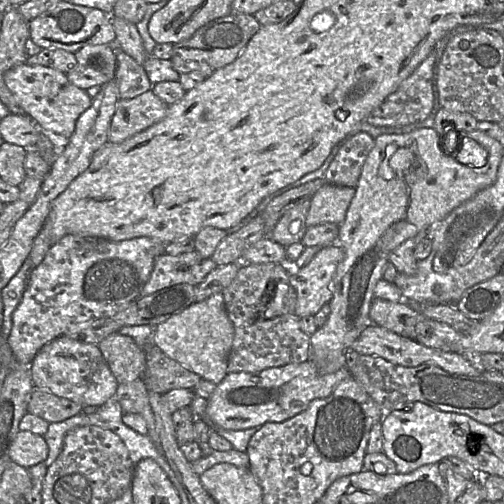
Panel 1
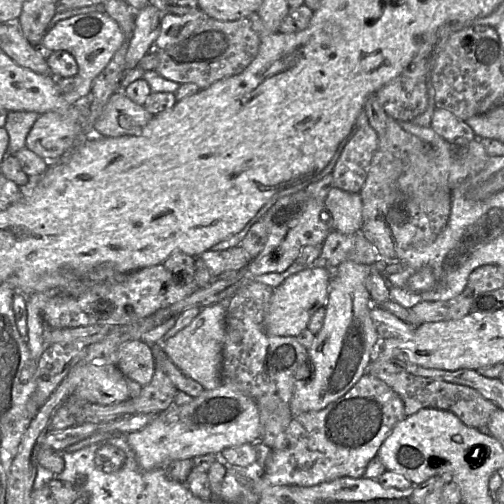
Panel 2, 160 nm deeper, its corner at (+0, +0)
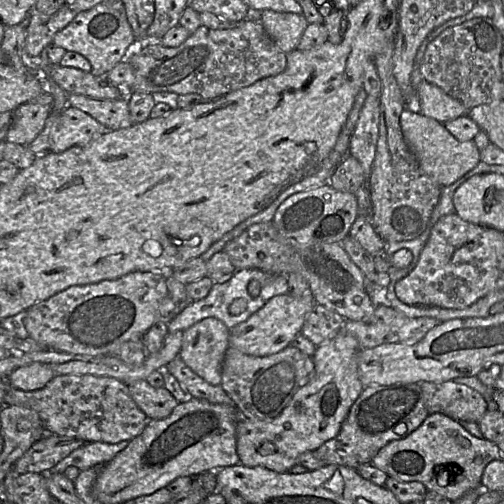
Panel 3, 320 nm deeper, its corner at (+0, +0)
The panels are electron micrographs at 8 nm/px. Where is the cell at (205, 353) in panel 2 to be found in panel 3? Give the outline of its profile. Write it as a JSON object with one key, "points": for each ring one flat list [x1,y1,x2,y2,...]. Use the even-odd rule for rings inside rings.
{"points":[[205,318,183,334,179,358,211,385,220,385,222,365,229,347,229,329,217,318]]}

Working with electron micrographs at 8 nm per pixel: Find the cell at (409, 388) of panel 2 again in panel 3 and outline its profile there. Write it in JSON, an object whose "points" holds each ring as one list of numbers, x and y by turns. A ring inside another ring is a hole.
{"points":[[423,381,418,385,429,414,441,413,458,422,478,423,488,410,488,405,481,394,454,381,440,383]]}

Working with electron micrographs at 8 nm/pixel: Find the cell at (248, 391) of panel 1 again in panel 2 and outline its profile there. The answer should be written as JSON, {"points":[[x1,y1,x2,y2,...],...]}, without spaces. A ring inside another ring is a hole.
{"points":[[222,383,214,390,204,390,191,402,172,404,158,413,148,425,126,435,141,469,163,468,177,460,193,459,203,454,220,453,228,447,255,443,260,439,261,424,256,402,248,395]]}

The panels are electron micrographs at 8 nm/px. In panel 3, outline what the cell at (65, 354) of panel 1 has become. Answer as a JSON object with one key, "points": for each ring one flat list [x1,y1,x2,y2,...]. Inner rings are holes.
{"points":[[146,380,126,385,134,402,150,420,168,417,179,403,164,387,155,388]]}

